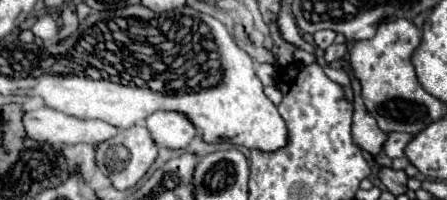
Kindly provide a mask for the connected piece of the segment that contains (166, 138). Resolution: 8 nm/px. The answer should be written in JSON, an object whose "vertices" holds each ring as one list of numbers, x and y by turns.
{"vertices":[[157,111,145,119,153,141,167,149,185,149,195,135,201,135,185,115,175,111]]}

